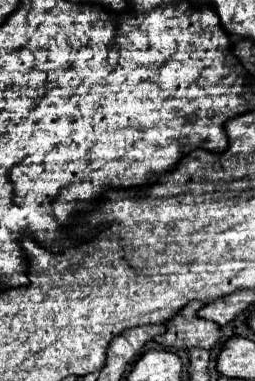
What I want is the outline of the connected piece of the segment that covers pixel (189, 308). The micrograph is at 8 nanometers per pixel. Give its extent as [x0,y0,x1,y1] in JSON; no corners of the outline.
[155,301,219,349]

